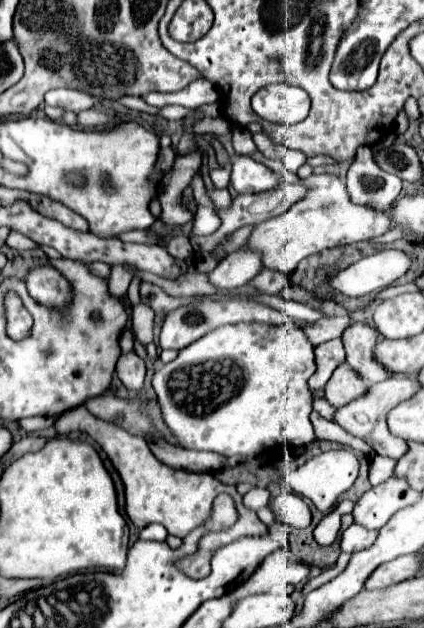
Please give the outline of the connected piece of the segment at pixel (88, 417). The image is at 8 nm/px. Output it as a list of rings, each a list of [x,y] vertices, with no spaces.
[[[84,406],[72,408],[66,414],[62,414],[56,422],[54,422],[54,430],[58,434],[70,434],[70,432],[88,432],[100,446],[102,450],[110,456],[112,464],[116,466],[116,470],[120,472],[124,484],[126,484],[126,512],[130,516],[130,520],[134,522],[134,526],[138,529],[158,522],[162,524],[168,534],[172,536],[180,536],[184,538],[186,534],[190,534],[192,530],[196,530],[198,526],[204,526],[206,520],[212,516],[212,502],[218,494],[228,492],[236,504],[238,510],[238,520],[234,526],[230,526],[228,530],[220,530],[220,532],[208,532],[206,538],[210,538],[212,546],[224,546],[234,542],[236,538],[242,536],[264,536],[268,532],[268,528],[260,522],[260,518],[256,516],[256,512],[248,510],[242,504],[242,496],[238,494],[236,486],[226,486],[220,484],[214,474],[192,474],[192,472],[184,472],[184,470],[174,470],[166,464],[162,464],[150,450],[148,442],[144,442],[144,438],[136,438],[132,434],[128,434],[126,430],[118,428],[116,424],[104,422],[100,418],[94,418]]]

